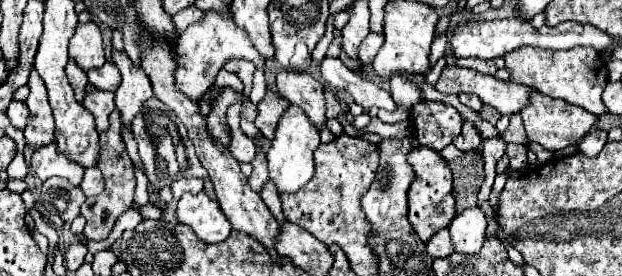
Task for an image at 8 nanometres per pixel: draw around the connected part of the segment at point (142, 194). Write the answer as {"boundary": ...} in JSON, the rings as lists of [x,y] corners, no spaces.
{"boundary":[[[134,165],[134,175],[136,175],[136,199],[134,199],[134,205],[140,207],[140,205],[148,203],[148,177],[138,165]]]}

